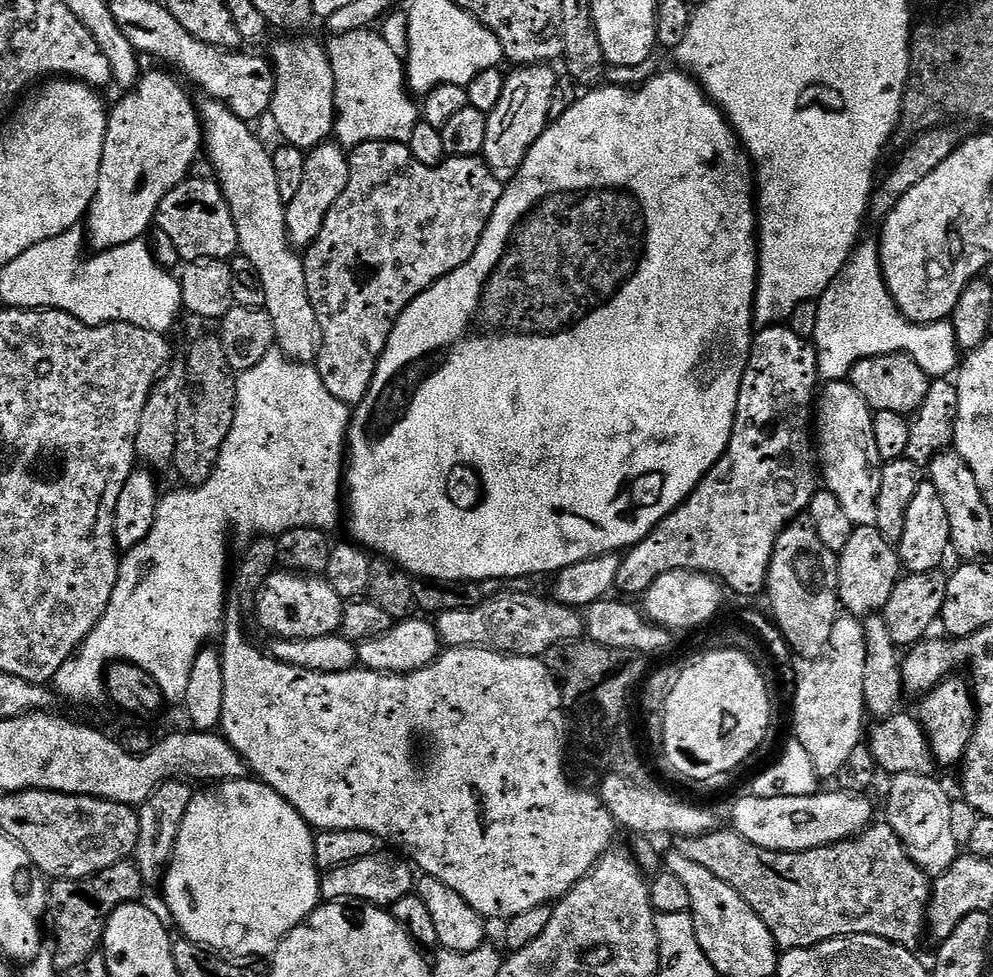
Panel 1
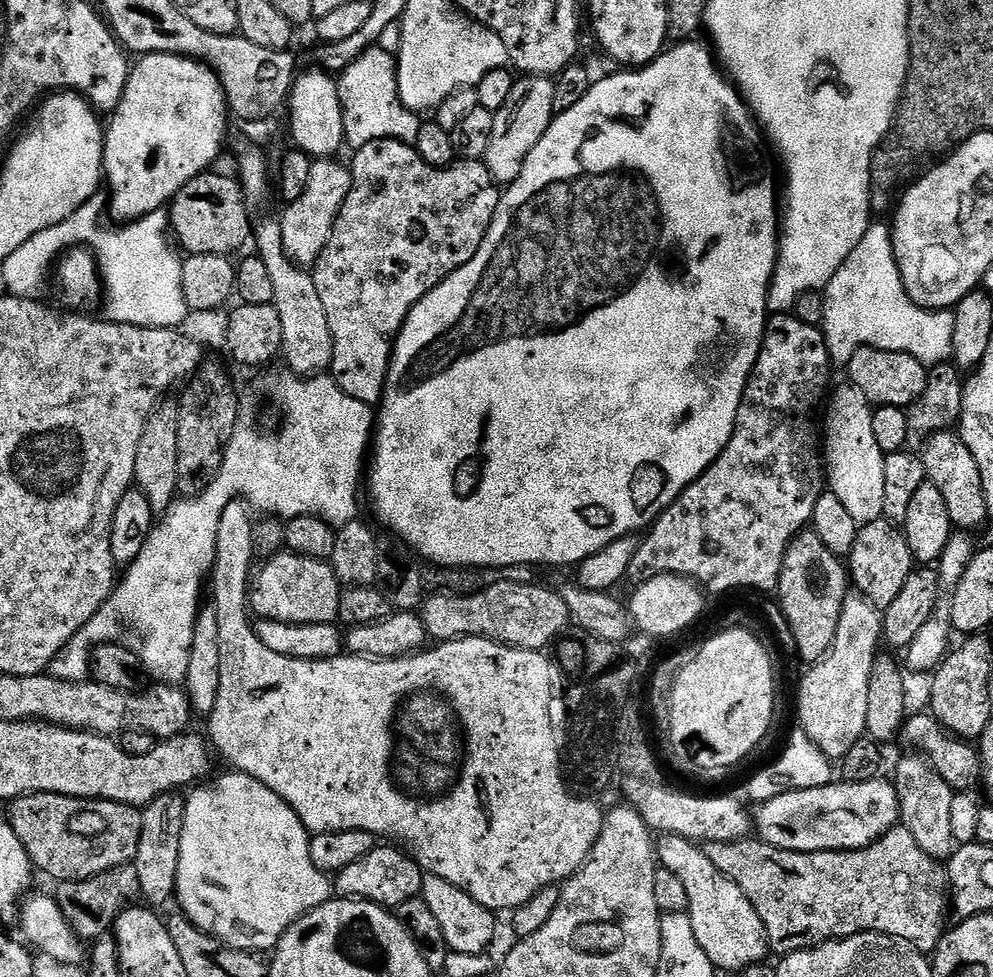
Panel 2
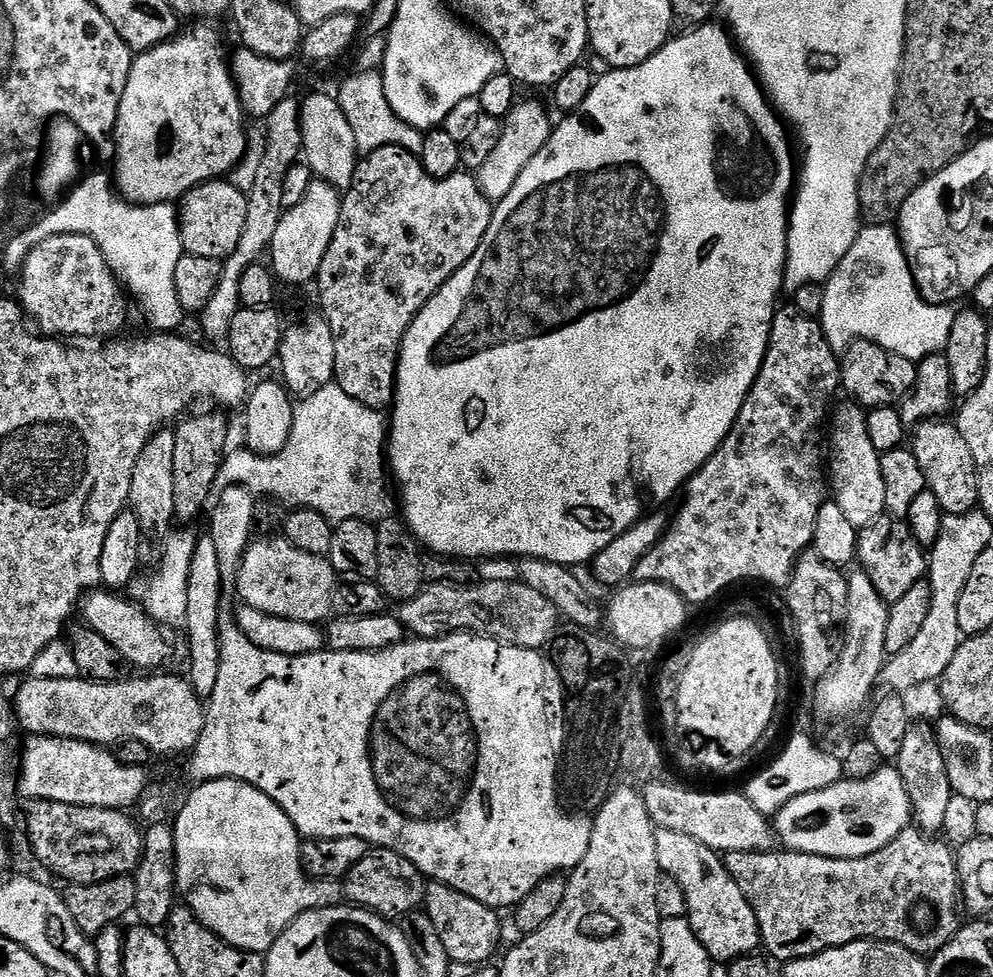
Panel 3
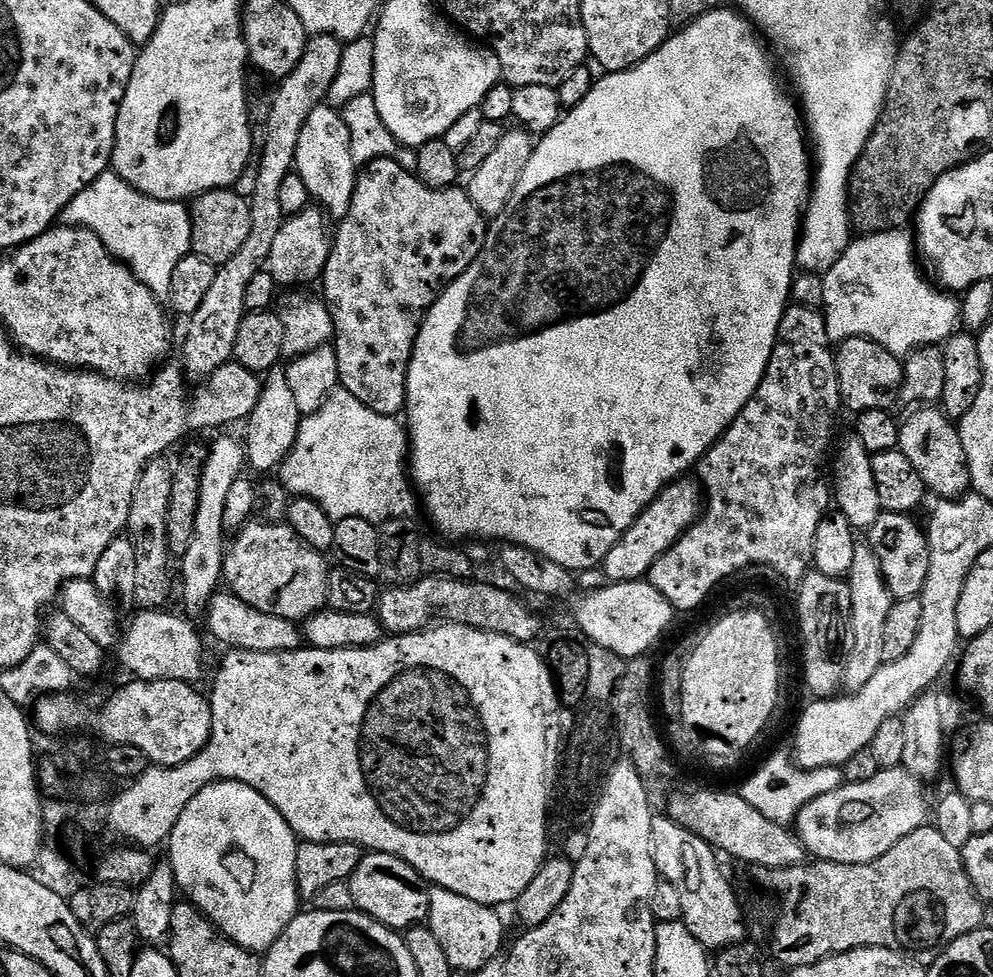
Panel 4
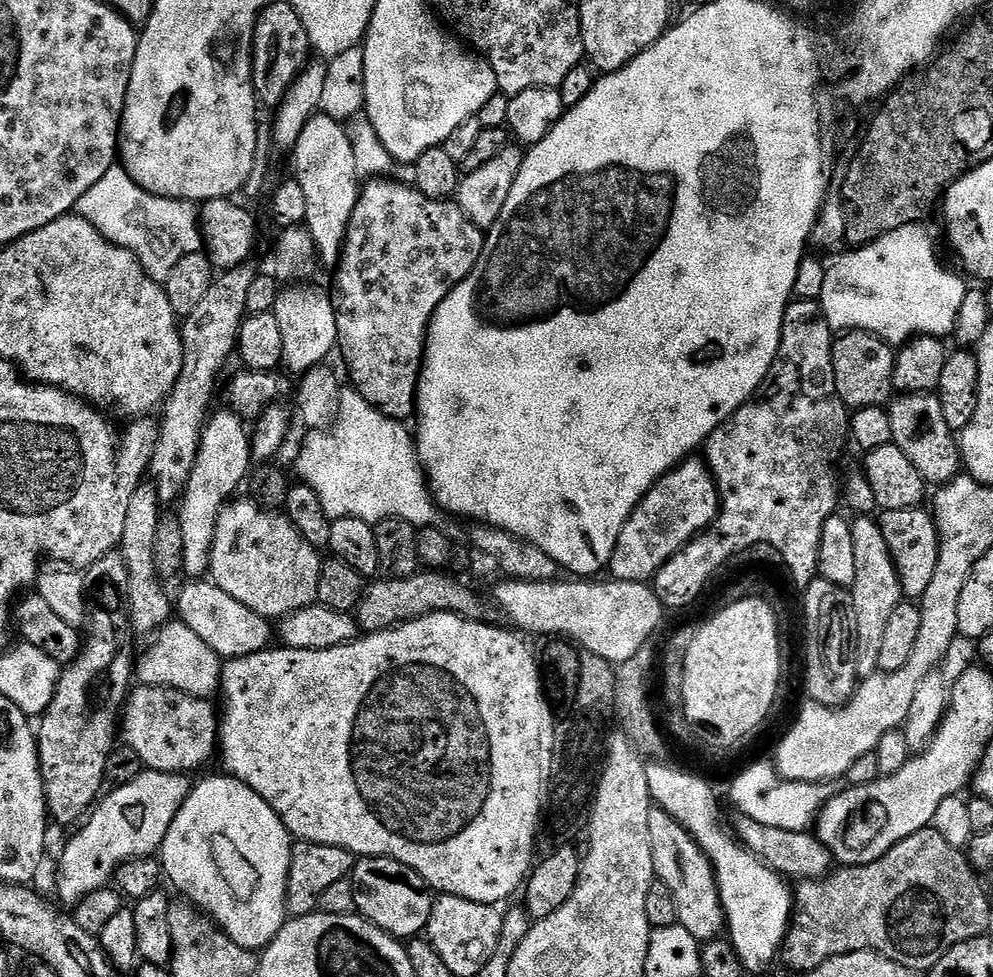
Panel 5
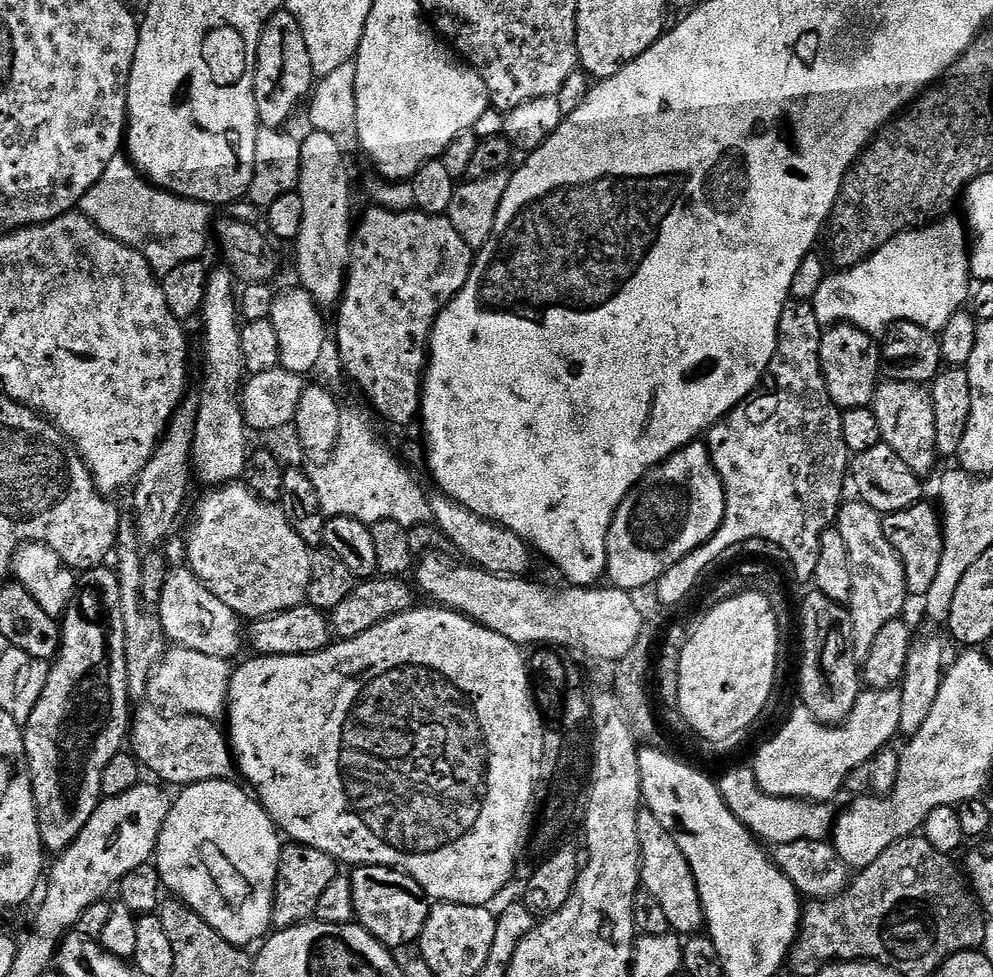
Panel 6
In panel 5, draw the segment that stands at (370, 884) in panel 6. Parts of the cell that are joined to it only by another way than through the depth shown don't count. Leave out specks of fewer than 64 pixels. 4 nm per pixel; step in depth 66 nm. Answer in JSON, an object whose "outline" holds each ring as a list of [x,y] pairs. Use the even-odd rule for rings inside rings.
{"outline":[[[365,856],[355,861],[350,877],[355,911],[401,942],[419,937],[427,929],[434,890],[410,866],[385,856]]]}

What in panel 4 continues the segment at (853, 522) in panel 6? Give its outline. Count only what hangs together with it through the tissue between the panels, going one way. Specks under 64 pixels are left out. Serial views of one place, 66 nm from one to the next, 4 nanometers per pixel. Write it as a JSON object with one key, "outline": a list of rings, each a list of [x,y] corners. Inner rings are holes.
{"outline":[[[866,542],[857,543],[854,550],[854,566],[846,578],[850,590],[850,606],[852,607],[852,625],[854,626],[854,646],[848,655],[848,661],[844,667],[843,687],[855,690],[866,686],[870,678],[885,663],[882,654],[882,637],[886,626],[886,617],[894,603],[892,595],[882,574],[882,566],[878,564],[878,558],[874,550]]]}

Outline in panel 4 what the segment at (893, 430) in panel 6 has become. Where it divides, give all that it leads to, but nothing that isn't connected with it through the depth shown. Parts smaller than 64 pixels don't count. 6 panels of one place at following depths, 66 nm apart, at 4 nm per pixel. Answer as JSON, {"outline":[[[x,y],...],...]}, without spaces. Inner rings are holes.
{"outline":[[[920,406],[916,413],[900,426],[899,451],[910,458],[910,466],[918,470],[918,478],[922,478],[925,489],[936,498],[955,500],[972,488],[972,479],[968,469],[966,450],[962,446],[960,429],[943,411],[936,406]]]}

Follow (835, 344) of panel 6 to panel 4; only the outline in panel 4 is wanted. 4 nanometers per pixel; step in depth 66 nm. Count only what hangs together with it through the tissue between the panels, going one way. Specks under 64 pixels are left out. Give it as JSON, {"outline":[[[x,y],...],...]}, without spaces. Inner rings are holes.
{"outline":[[[855,336],[839,341],[835,349],[838,386],[843,407],[859,414],[866,410],[895,409],[896,399],[904,390],[904,366],[901,357],[886,350],[878,342]]]}

